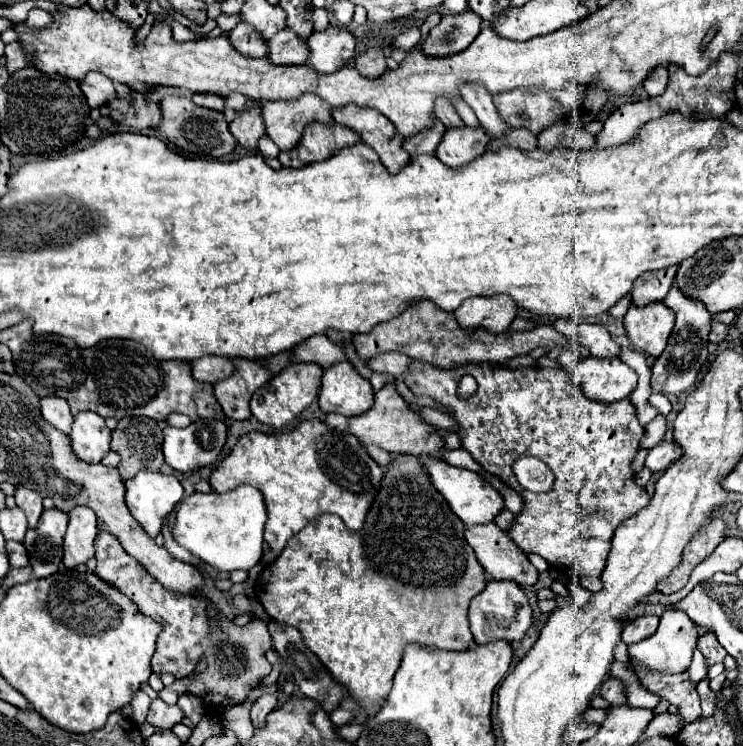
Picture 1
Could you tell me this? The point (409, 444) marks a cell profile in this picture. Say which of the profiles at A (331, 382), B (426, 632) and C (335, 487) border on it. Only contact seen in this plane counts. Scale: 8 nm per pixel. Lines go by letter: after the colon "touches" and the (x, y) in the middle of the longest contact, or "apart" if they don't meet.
A: touches (367, 410)
B: touches (406, 453)
C: touches (357, 438)

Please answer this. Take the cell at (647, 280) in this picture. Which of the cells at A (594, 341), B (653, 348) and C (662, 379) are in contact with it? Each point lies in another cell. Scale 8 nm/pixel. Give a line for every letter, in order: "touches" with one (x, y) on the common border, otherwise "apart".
A: apart
B: touches (647, 304)
C: touches (667, 293)

